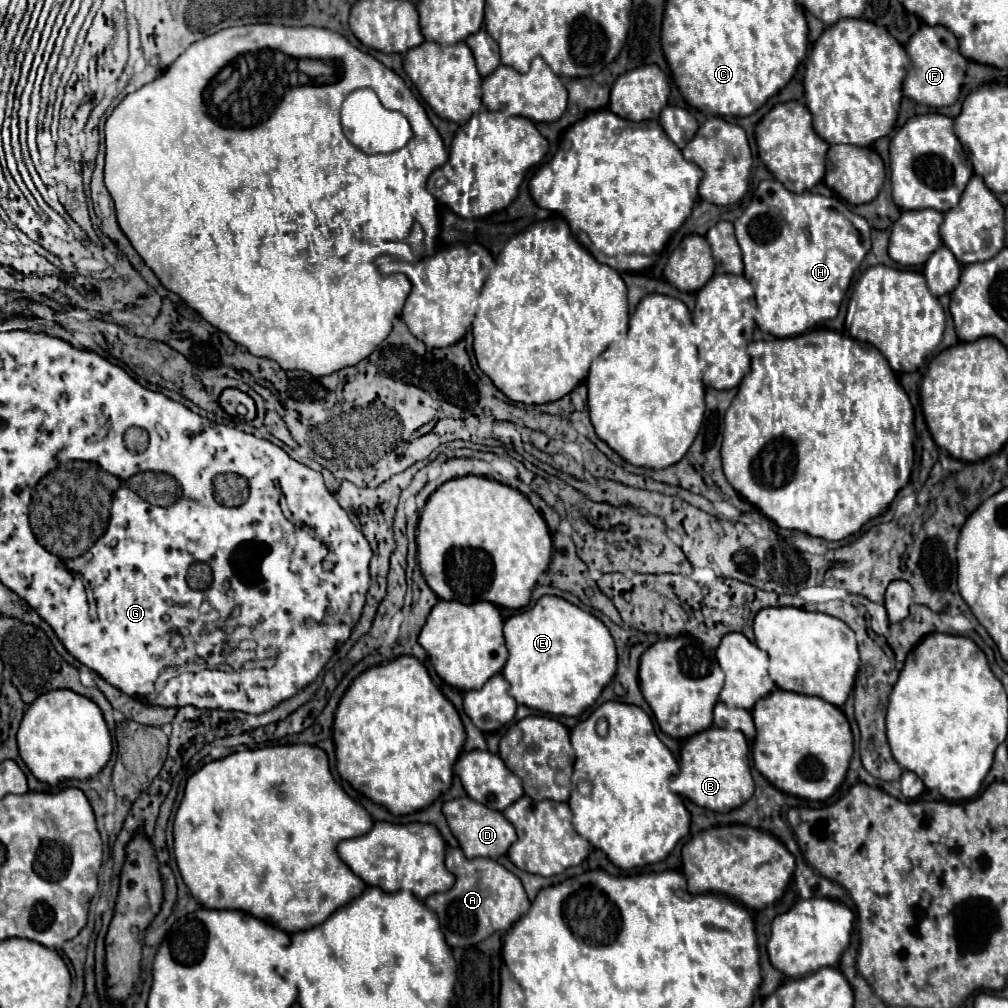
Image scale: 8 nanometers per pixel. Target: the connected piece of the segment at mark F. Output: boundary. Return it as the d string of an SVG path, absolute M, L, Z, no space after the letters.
M924 24L908 40L906 52L912 60L912 66L904 80L904 96L918 104L930 106L930 108L952 106L960 96L960 88L964 82L966 64L968 64L968 60L958 52L956 36L944 26L926 26Z

